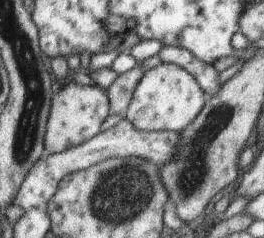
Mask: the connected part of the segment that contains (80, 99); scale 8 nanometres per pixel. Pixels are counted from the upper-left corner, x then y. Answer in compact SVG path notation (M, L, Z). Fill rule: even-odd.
M66 79L60 89L51 97L50 109L48 110L46 130L43 135L44 154L55 154L74 145L80 145L98 133L102 121L110 112L109 99L106 93L100 91L95 85L78 85Z

